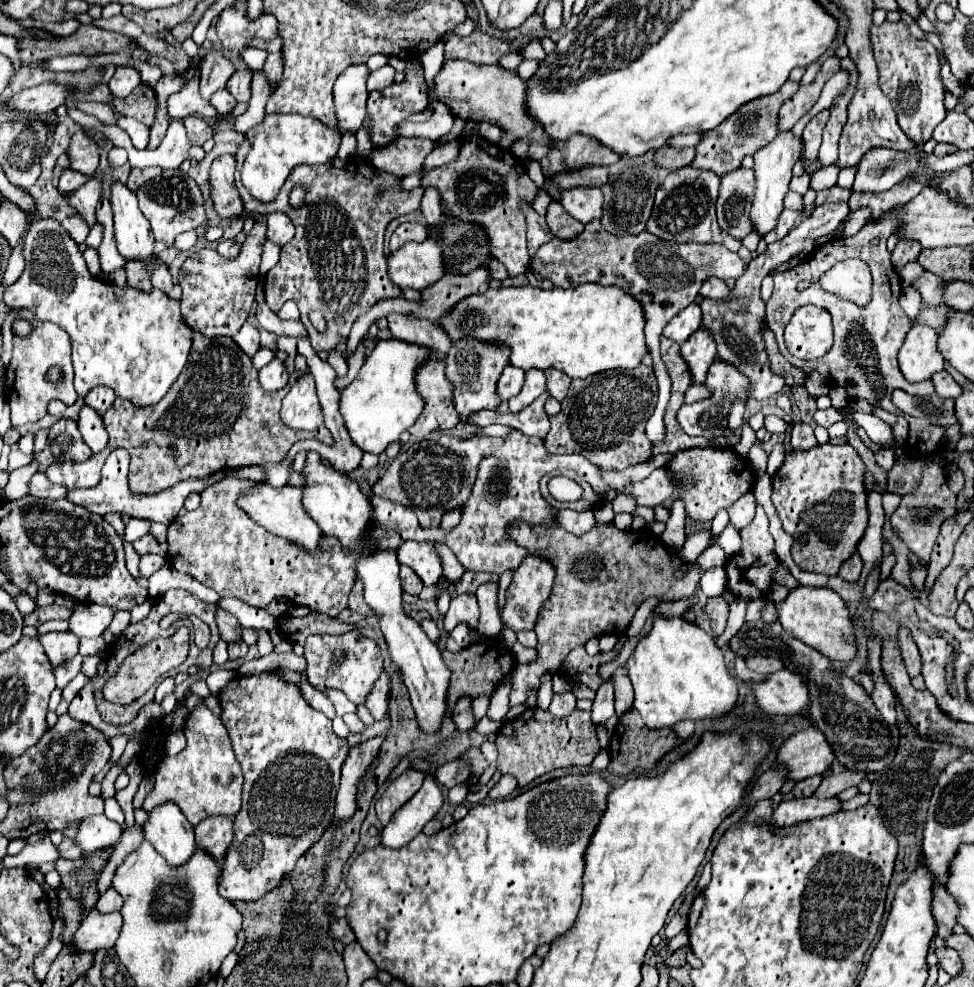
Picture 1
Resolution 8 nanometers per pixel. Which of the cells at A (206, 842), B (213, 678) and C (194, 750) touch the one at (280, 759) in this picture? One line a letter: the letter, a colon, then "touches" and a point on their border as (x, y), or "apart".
A: touches (231, 840)
B: touches (226, 683)
C: touches (237, 761)

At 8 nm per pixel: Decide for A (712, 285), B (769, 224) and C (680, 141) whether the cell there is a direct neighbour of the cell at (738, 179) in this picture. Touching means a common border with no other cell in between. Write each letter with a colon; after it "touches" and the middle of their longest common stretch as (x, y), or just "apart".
A: apart
B: touches (751, 200)
C: apart

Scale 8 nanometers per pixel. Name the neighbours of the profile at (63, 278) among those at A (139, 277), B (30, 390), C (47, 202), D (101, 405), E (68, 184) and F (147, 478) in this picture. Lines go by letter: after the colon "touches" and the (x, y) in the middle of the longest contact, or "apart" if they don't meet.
A: touches (139, 289)
B: touches (71, 348)
C: touches (48, 217)
D: touches (99, 386)
E: apart
F: touches (171, 384)

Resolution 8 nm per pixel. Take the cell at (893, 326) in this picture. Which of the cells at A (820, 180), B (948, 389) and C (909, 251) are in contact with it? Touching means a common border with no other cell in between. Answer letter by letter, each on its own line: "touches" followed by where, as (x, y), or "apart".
A: apart
B: touches (933, 386)
C: touches (891, 264)

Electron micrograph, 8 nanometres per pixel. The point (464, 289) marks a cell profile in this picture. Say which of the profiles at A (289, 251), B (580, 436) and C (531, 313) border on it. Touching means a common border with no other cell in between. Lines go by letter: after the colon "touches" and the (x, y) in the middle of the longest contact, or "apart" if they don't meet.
A: touches (368, 309)
B: apart
C: touches (455, 304)

